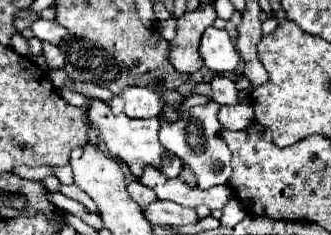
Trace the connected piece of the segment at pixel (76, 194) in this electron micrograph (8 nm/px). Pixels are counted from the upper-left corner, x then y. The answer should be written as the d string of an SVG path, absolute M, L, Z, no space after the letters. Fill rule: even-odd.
M61 184L61 186L59 187L59 191L65 196L77 200L78 202L83 204L90 212L98 214L97 205L95 204L95 202L77 185Z

